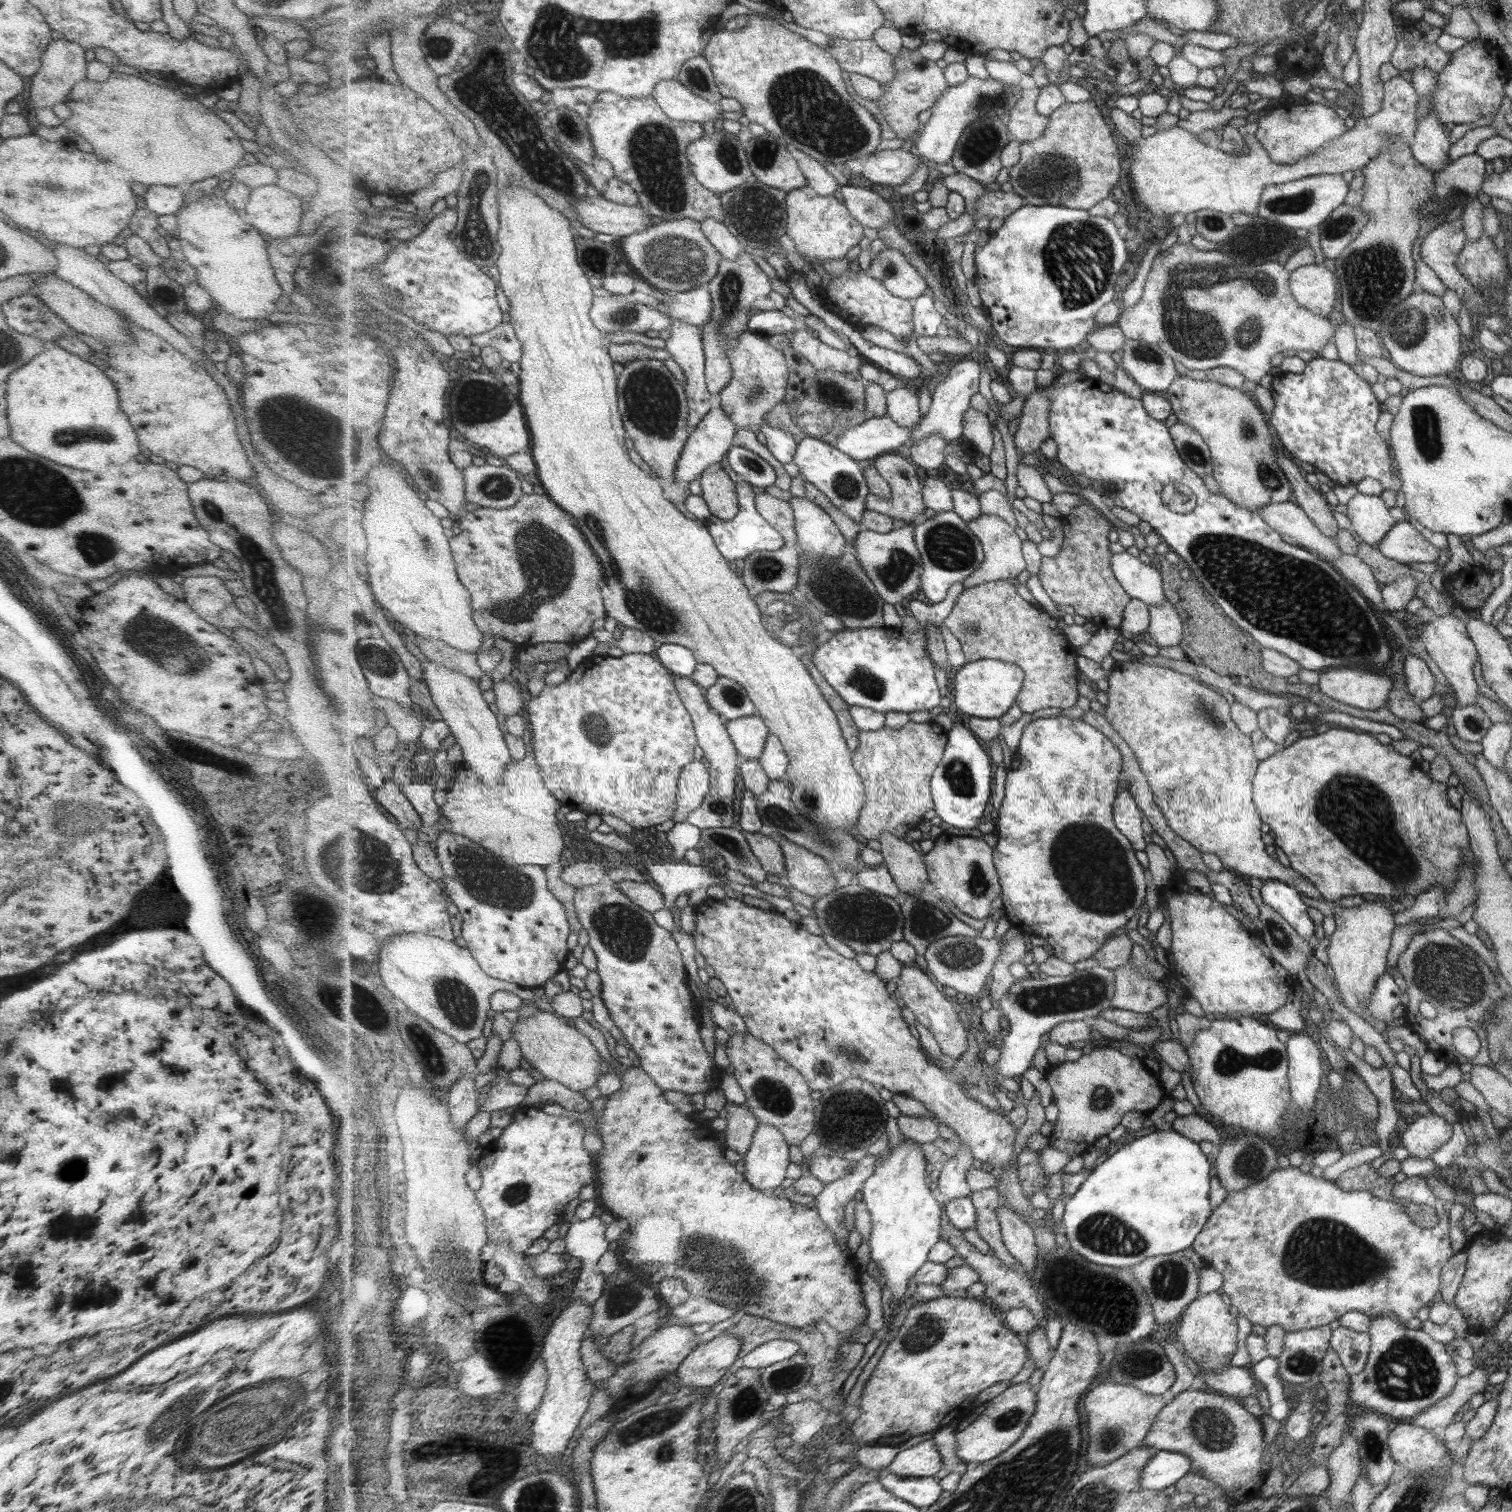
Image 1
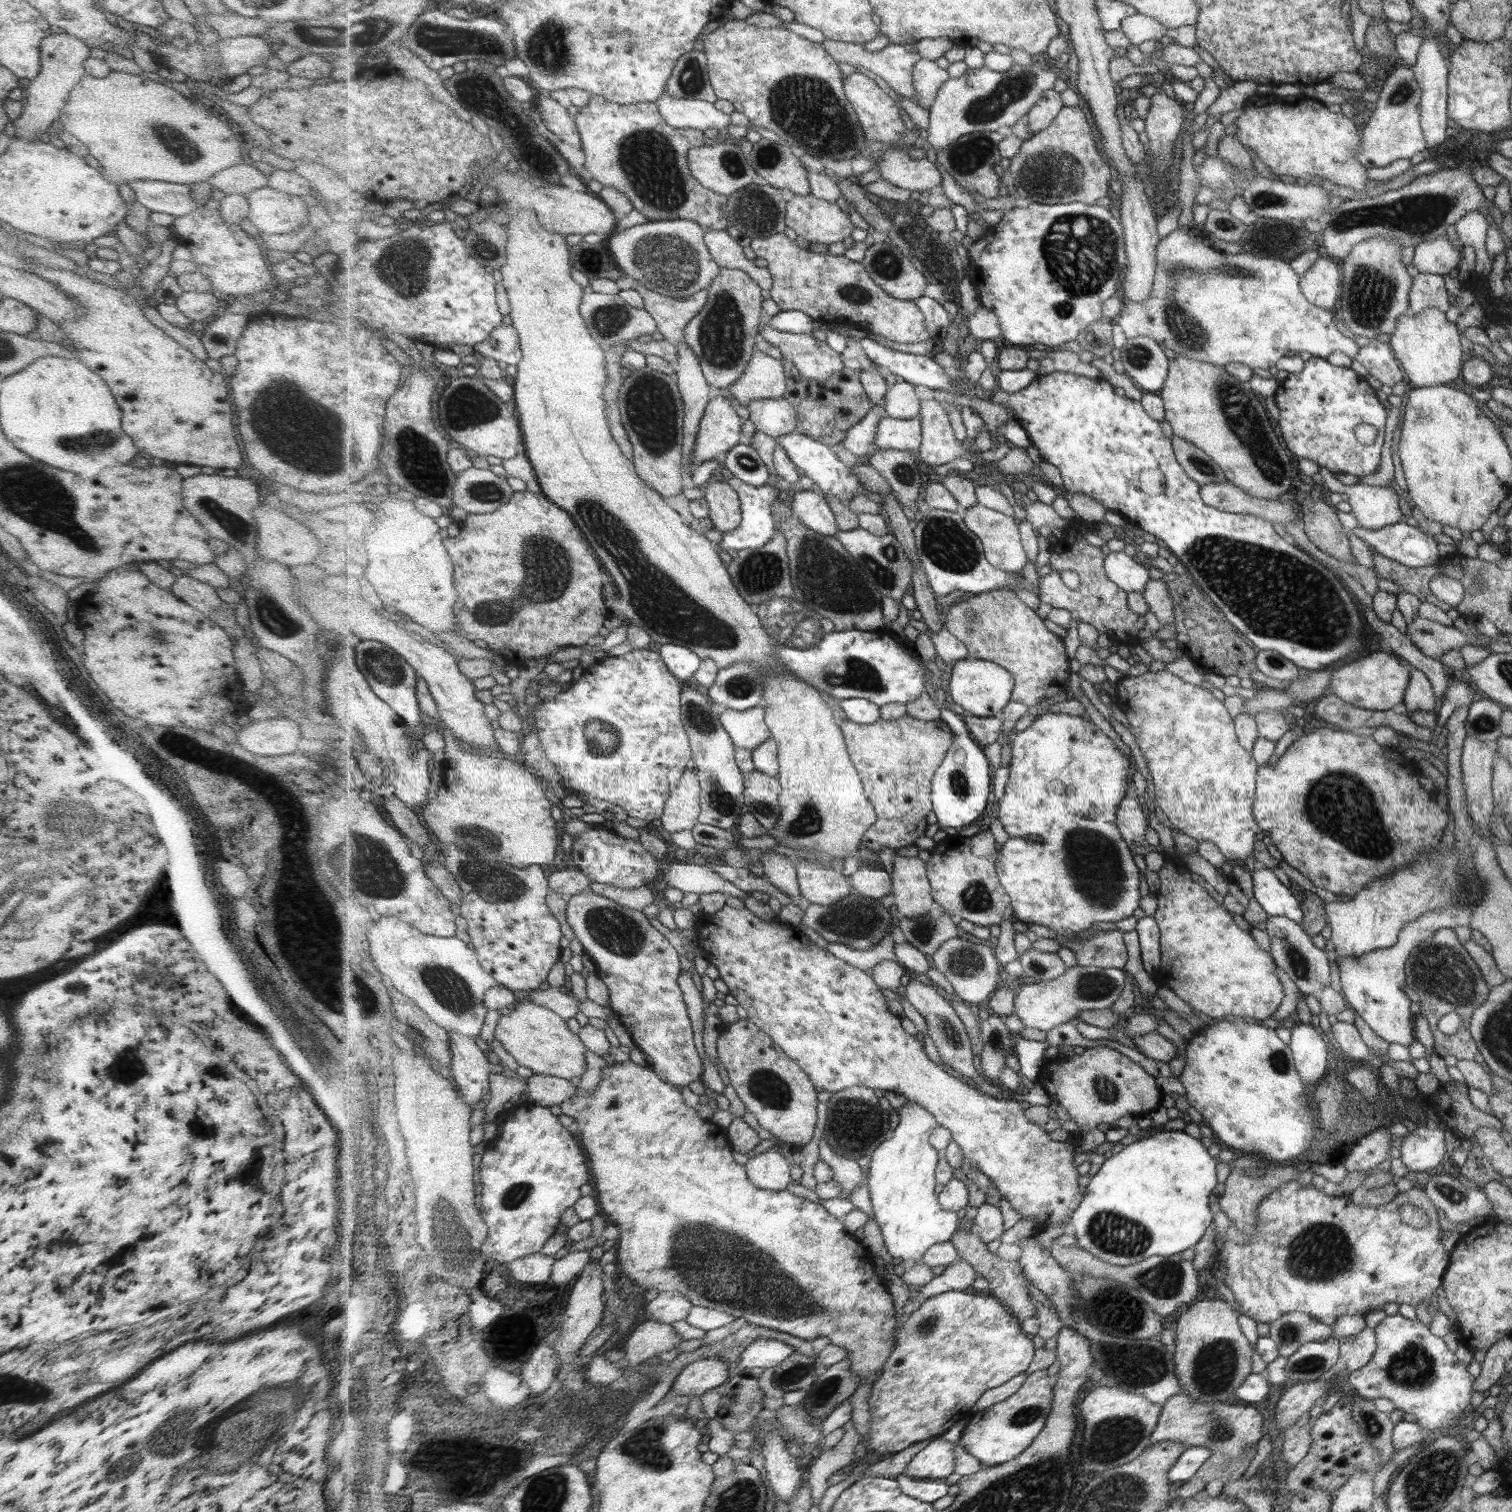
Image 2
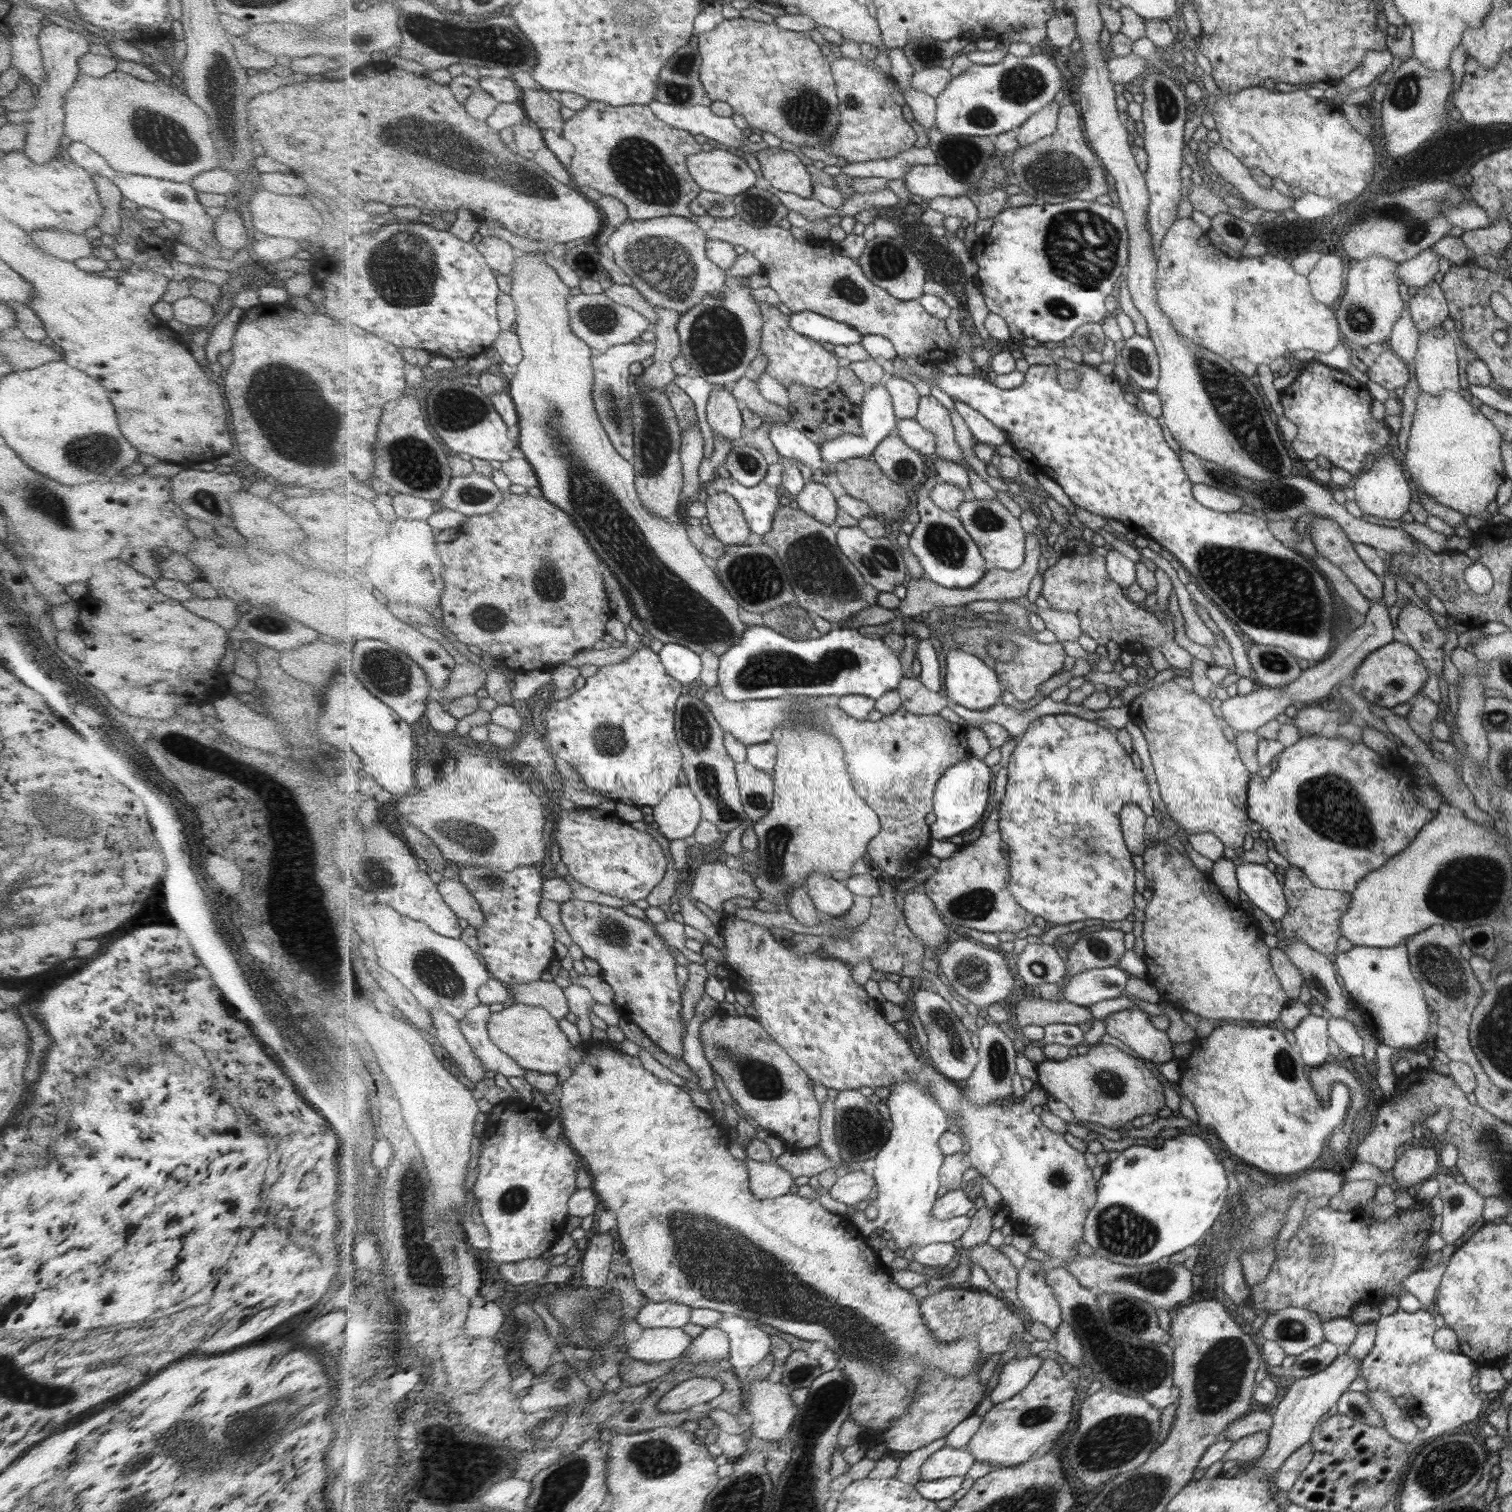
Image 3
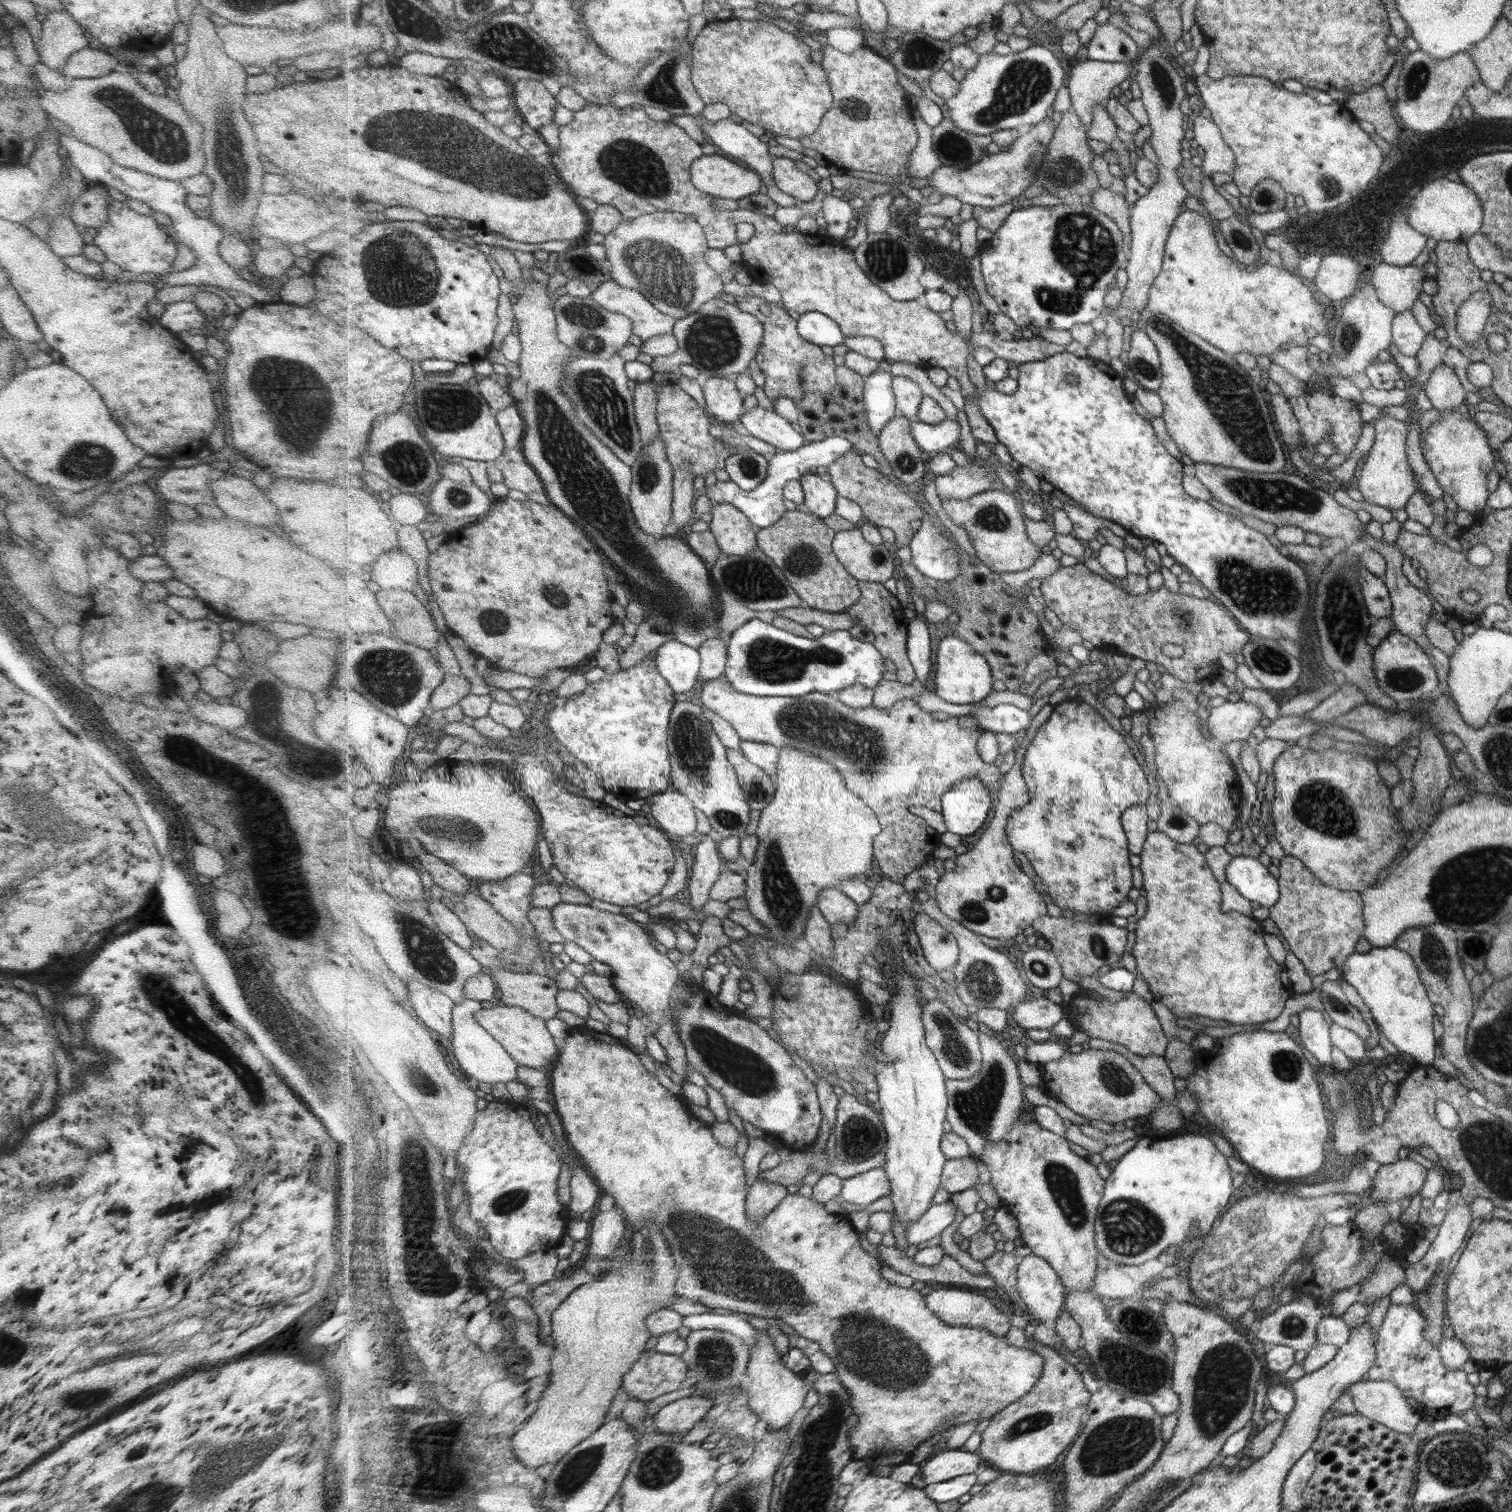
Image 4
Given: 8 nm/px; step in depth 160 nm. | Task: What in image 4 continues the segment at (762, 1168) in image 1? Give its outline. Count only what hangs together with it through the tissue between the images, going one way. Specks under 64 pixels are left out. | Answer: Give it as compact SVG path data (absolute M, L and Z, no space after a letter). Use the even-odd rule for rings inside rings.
M757 1177L746 1198L747 1216L752 1222L760 1222L771 1214L787 1195L789 1192L785 1186L768 1182L768 1180L760 1180Z

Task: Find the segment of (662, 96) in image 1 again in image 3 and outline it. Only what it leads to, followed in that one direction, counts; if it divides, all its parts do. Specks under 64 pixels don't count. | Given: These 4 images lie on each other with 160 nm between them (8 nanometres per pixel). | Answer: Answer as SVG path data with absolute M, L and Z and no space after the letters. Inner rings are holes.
M653 100L648 106L659 119L675 128L688 130L694 135L703 134L729 150L741 148L744 153L752 152L753 146L743 134L743 129L735 126L733 118L715 115L709 106L675 107L658 100Z

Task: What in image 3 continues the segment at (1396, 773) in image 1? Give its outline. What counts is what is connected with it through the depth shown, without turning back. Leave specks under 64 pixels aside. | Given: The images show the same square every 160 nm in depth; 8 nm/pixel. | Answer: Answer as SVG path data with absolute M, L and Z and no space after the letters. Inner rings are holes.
M1317 733L1302 735L1295 744L1284 747L1278 754L1277 767L1267 779L1261 779L1257 774L1251 775L1250 786L1247 789L1247 810L1251 820L1259 824L1260 828L1268 834L1268 838L1273 842L1274 849L1287 860L1288 864L1299 867L1299 870L1302 870L1303 874L1316 887L1351 894L1367 873L1381 868L1391 857L1401 853L1421 832L1422 826L1431 821L1436 813L1436 811L1417 806L1414 796L1409 792L1411 776L1407 774L1408 764L1404 762L1404 766L1401 764L1401 770L1392 770L1391 764L1387 768L1385 757L1379 755L1377 751L1371 750L1363 742L1353 744L1340 736L1329 739L1319 736Z

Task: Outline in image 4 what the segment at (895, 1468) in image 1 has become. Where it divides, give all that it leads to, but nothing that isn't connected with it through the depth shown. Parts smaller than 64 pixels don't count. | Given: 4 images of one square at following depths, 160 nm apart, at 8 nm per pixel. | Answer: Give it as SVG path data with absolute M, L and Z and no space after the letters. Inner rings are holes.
M961 1448L947 1450L926 1460L922 1464L921 1474L927 1485L933 1485L977 1473L982 1463L978 1454Z

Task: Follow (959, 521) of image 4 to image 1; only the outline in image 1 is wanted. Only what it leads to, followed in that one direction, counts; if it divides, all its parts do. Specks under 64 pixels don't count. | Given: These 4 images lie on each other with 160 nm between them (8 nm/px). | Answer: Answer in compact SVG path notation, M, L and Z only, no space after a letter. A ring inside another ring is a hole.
M983 514L979 516L977 520L968 523L968 528L973 531L977 538L982 542L984 551L986 552L985 562L981 565L979 570L972 574L967 582L965 582L965 589L971 589L979 585L986 584L987 582L994 582L999 580L1012 580L1017 578L1023 570L1028 568L1026 558L1022 546L1024 542L1021 542L1021 538L1017 536L1017 532L999 516L995 514Z

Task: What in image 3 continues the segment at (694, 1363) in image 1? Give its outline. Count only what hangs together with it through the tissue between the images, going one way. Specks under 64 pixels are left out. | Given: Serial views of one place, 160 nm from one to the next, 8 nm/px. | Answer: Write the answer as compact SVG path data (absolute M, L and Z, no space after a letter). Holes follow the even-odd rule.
M709 1377L692 1378L679 1383L671 1392L659 1400L657 1409L661 1413L678 1413L698 1404L709 1403L723 1394L723 1384Z

